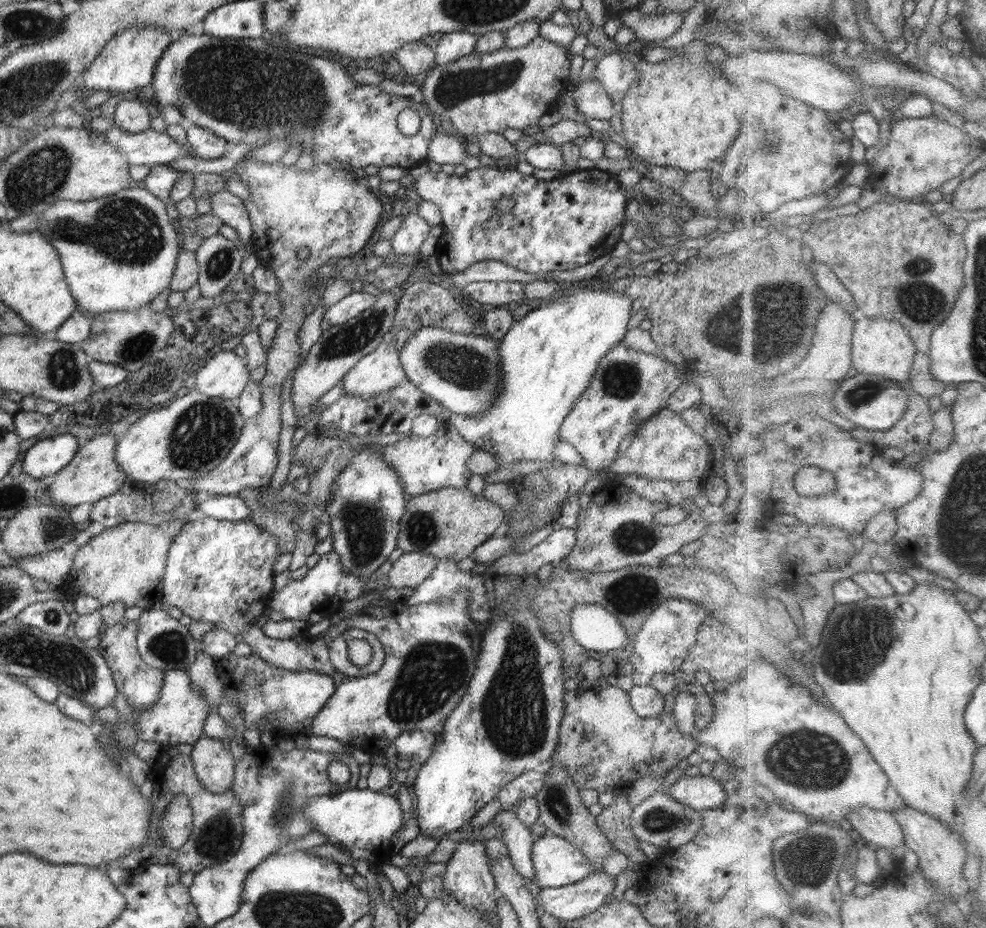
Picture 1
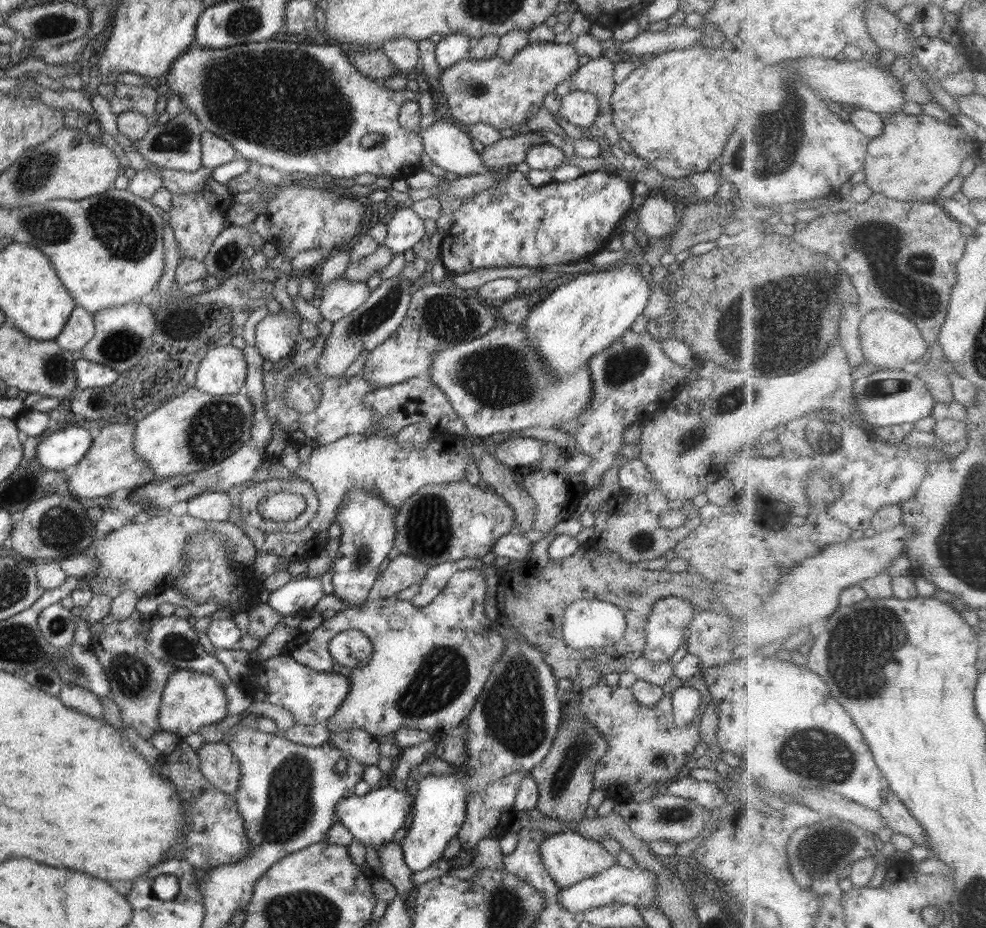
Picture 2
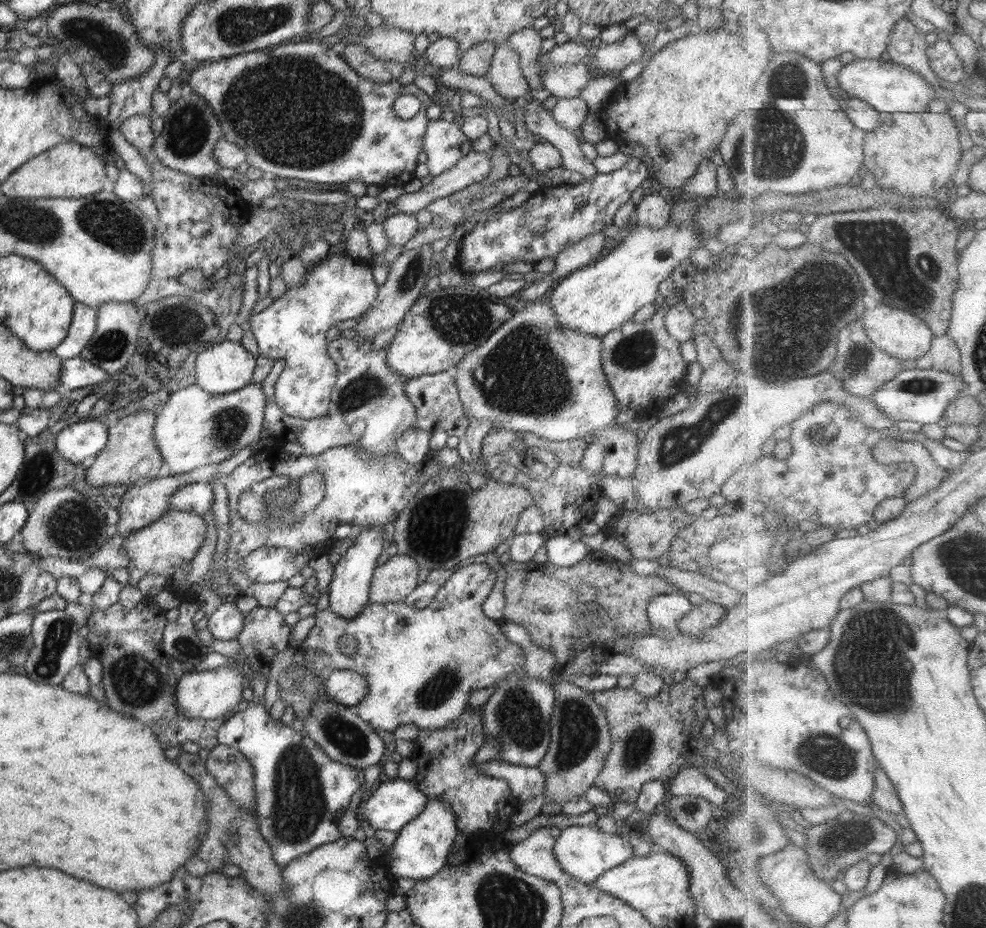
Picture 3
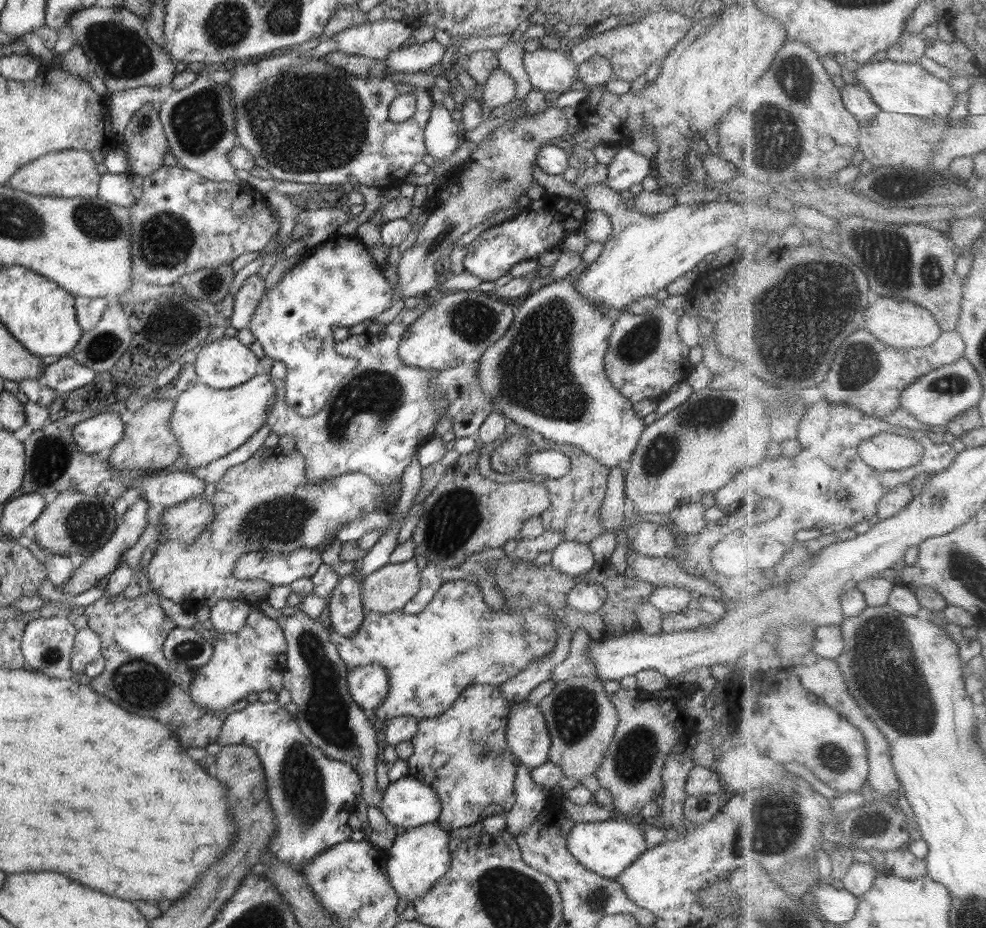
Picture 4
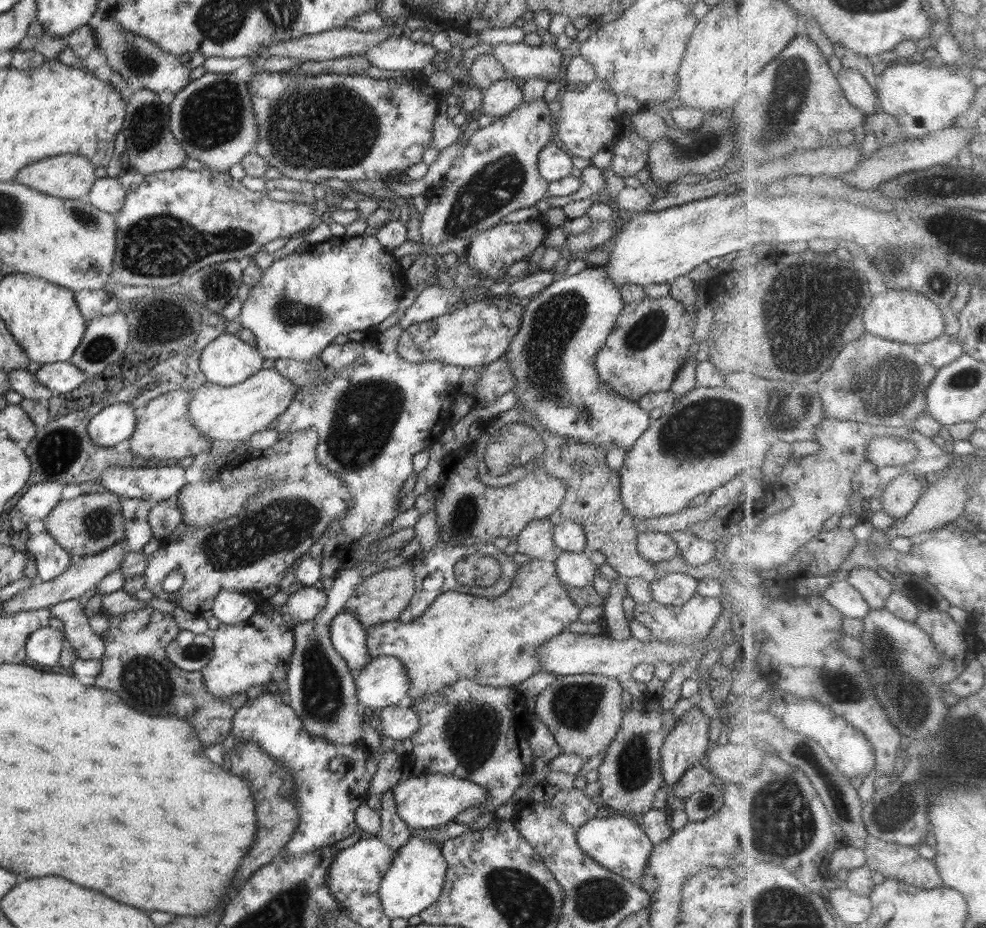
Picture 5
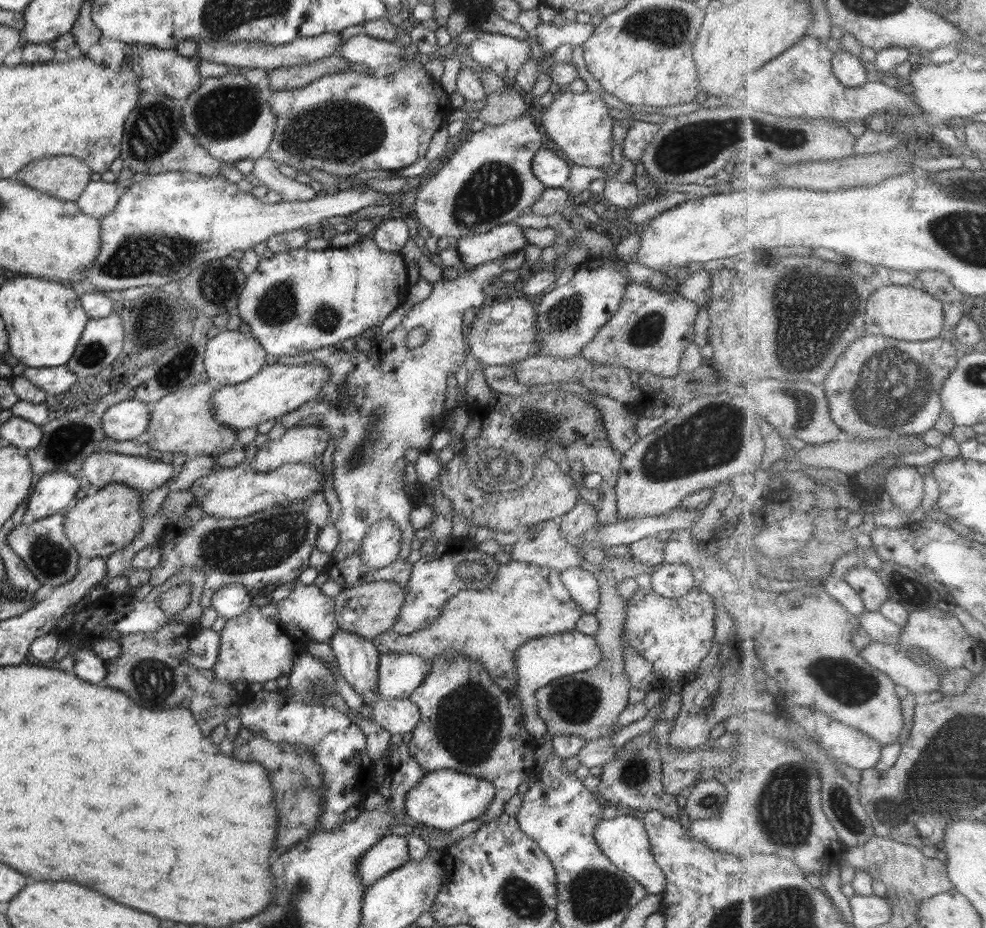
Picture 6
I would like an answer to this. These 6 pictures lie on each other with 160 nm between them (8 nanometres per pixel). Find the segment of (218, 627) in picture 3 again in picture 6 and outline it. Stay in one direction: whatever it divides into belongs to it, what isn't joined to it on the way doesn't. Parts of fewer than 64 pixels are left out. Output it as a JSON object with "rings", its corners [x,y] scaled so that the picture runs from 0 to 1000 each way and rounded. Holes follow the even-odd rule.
{"rings":[[[244,629],[223,633],[214,644],[214,652],[225,666],[239,666],[247,662],[257,651],[257,642]]]}

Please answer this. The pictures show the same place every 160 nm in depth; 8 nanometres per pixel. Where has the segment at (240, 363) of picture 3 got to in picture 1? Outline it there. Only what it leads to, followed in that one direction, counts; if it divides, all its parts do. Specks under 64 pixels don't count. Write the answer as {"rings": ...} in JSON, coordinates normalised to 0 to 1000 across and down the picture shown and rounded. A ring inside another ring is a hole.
{"rings":[[[237,378],[221,379],[199,403],[197,420],[214,429],[233,431],[245,426],[254,409],[249,387]]]}

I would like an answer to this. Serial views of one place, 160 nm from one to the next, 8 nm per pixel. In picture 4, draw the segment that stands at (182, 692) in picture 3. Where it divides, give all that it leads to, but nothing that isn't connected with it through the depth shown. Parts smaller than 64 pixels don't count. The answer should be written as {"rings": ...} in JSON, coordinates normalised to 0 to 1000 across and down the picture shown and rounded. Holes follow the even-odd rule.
{"rings":[[[254,658],[249,668],[249,672],[239,681],[218,681],[216,706],[208,718],[201,721],[192,741],[195,754],[203,763],[219,767],[249,753],[255,746],[275,744],[282,747],[286,744],[291,702],[288,680],[280,667],[266,658]]]}

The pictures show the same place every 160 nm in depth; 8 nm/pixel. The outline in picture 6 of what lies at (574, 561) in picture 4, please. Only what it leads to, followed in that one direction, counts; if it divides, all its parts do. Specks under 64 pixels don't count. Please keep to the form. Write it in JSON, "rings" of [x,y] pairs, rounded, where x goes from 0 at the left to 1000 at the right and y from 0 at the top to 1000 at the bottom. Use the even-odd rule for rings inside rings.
{"rings":[[[580,611],[569,616],[569,626],[591,658],[602,662],[608,653],[608,627],[604,620],[590,611]]]}

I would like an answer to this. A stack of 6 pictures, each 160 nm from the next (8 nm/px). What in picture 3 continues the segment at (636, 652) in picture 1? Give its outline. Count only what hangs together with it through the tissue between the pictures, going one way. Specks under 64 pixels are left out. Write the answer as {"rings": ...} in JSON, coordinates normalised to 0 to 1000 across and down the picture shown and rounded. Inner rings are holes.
{"rings":[[[692,638],[662,642],[655,654],[661,682],[669,688],[684,688],[689,682],[688,667],[703,656],[698,641]]]}

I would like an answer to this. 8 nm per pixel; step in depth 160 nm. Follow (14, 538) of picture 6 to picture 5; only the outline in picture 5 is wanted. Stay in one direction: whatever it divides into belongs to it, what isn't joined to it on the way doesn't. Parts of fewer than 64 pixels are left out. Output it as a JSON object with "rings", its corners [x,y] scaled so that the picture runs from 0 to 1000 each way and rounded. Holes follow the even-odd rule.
{"rings":[[[49,574],[30,575],[26,588],[37,603],[39,619],[43,627],[61,621],[72,608],[73,598],[65,593]]]}

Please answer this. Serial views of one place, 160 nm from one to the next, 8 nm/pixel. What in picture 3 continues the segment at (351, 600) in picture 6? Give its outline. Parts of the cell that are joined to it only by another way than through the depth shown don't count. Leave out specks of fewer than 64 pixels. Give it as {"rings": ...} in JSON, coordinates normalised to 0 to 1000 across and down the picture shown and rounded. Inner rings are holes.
{"rings":[[[404,597],[382,609],[376,623],[374,649],[410,648],[424,631],[424,615],[427,612],[421,601]]]}

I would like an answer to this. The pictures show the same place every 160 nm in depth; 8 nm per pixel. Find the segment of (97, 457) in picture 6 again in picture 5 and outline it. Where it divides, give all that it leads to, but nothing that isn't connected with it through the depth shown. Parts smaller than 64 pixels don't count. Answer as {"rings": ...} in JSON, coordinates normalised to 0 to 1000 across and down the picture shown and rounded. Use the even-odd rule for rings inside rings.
{"rings":[[[182,501],[166,503],[140,502],[138,504],[113,502],[102,511],[100,522],[103,526],[109,526],[121,536],[141,537],[154,541],[153,545],[155,546],[159,541],[170,539],[173,534],[180,534],[192,518],[190,508]]]}

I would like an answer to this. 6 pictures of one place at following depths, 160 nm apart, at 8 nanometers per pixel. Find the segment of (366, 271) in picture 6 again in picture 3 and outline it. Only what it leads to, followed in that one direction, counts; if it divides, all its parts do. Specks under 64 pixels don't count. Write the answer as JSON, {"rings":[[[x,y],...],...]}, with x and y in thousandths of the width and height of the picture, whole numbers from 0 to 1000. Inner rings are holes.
{"rings":[[[342,274],[327,278],[327,282],[316,294],[309,296],[298,311],[292,311],[271,332],[258,338],[254,344],[254,353],[265,383],[289,388],[288,400],[279,413],[280,436],[292,448],[307,453],[317,453],[330,448],[334,442],[336,423],[342,412],[342,392],[331,377],[331,357],[347,345],[357,345],[375,332],[381,323],[383,307],[379,305],[377,289],[354,274]]]}

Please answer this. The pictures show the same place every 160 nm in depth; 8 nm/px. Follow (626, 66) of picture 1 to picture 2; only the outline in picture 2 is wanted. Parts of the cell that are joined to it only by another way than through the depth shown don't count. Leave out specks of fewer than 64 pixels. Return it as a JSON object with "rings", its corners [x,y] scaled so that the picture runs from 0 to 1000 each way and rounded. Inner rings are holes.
{"rings":[[[612,59],[605,64],[598,64],[591,71],[586,71],[586,75],[577,82],[580,83],[582,97],[599,99],[608,106],[609,121],[601,134],[614,143],[619,157],[629,152],[629,144],[621,129],[620,106],[624,94],[622,80],[623,67],[620,61]]]}

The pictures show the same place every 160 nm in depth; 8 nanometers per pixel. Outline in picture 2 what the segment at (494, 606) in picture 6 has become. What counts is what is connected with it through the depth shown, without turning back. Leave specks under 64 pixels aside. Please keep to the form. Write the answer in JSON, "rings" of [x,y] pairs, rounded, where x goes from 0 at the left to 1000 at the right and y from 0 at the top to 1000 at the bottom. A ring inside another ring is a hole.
{"rings":[[[483,612],[455,616],[449,637],[432,653],[423,654],[412,645],[402,643],[386,643],[369,648],[367,652],[350,653],[339,665],[328,668],[318,680],[304,680],[294,693],[289,694],[285,705],[292,705],[320,724],[346,726],[354,733],[355,744],[349,756],[331,777],[334,788],[368,784],[381,795],[398,795],[407,784],[418,783],[435,789],[438,795],[447,795],[458,790],[477,769],[499,718],[511,703],[511,688],[499,679],[501,670],[491,661],[491,642],[493,636],[500,631],[501,625]],[[355,677],[367,679],[377,691],[377,708],[369,719],[353,721],[341,714],[333,702],[335,690]]]}

